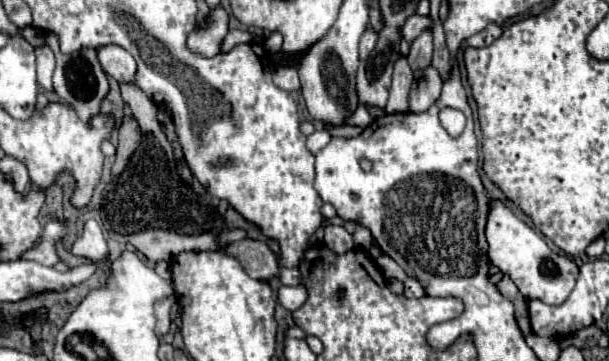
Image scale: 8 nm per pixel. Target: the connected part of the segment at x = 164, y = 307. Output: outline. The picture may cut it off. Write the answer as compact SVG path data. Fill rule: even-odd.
M164 298L160 302L154 304L154 312L156 312L156 334L164 336L170 328L170 310L172 310L174 298Z

